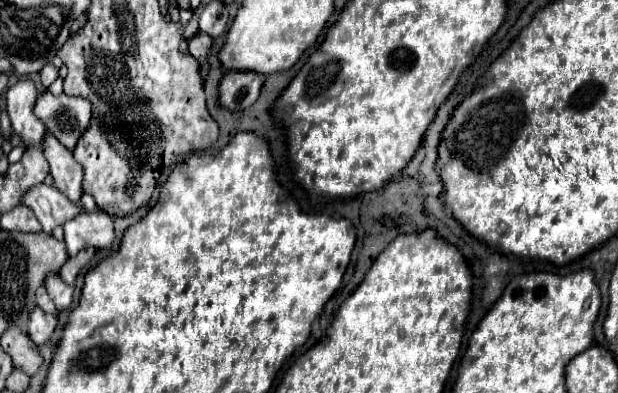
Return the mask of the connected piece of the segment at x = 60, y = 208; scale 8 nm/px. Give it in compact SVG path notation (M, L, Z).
M40 183L32 189L28 189L22 197L22 201L34 209L36 217L42 223L42 229L50 233L56 225L62 225L64 221L70 221L76 217L82 207L72 203L62 191L58 191L54 185Z

